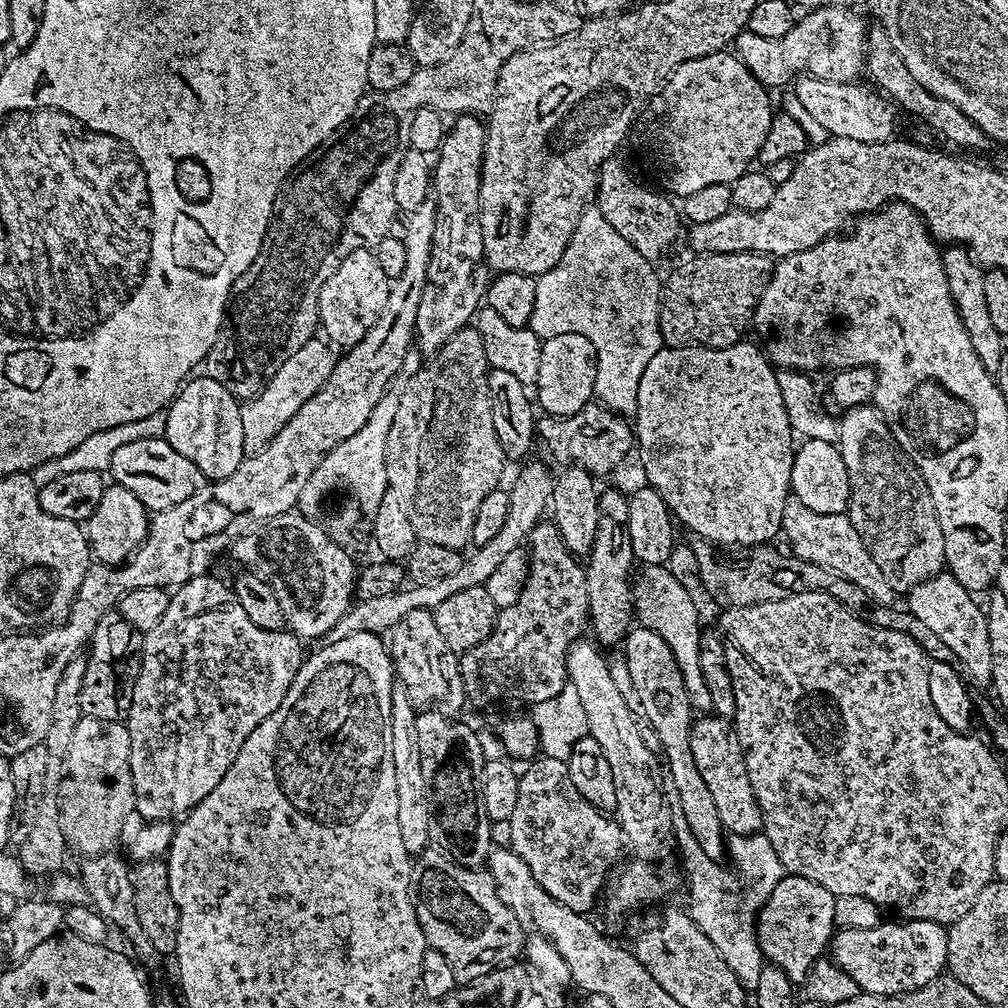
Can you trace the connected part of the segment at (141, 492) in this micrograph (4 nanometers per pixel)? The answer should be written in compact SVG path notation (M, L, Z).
M158 436L129 442L127 446L114 450L107 471L112 472L111 479L115 483L130 490L130 494L134 494L134 498L138 498L138 502L142 502L153 513L165 512L170 506L178 506L178 502L186 502L190 494L206 483L206 477L188 458L182 458L178 450L174 450L167 440Z

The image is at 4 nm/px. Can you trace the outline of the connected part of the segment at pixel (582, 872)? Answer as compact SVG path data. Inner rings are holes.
M541 755L527 767L519 773L518 802L508 820L511 849L530 866L534 882L538 882L550 898L575 912L591 913L596 895L605 891L614 869L621 863L620 851L625 851L626 841L620 826L615 819L608 817L607 820L604 817L607 815L589 797L578 794L578 786L570 782L565 761Z

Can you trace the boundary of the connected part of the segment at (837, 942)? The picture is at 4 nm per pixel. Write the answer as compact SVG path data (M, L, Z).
M905 920L903 922L881 922L874 930L839 929L830 941L830 959L854 982L858 982L861 993L870 996L901 996L903 992L913 992L926 986L945 971L948 963L948 928L942 924L925 920Z

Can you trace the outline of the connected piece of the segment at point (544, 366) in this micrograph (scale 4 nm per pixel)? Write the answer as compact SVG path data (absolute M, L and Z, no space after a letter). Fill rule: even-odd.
M582 334L554 335L541 341L538 374L535 387L538 390L537 405L543 413L551 416L572 416L588 403L595 392L594 375L597 374L596 351Z

